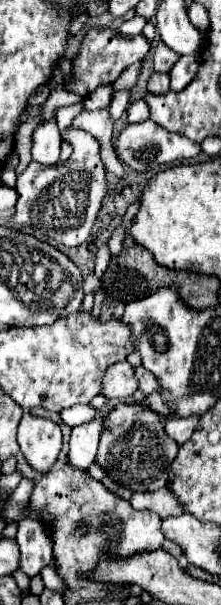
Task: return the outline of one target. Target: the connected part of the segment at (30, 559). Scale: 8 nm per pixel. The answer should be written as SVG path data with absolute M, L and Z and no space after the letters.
M22 517L18 521L16 541L22 553L20 569L28 577L38 575L46 565L52 563L52 539L48 537L48 531L40 519Z

